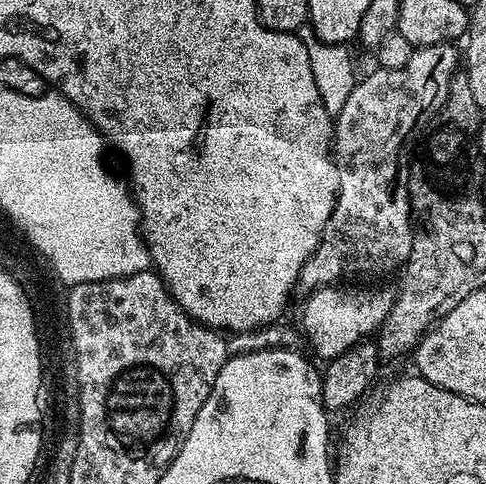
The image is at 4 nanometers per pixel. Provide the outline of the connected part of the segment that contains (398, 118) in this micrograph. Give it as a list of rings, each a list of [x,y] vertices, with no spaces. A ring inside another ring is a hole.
[[[449,42],[420,46],[414,49],[412,60],[404,68],[374,68],[367,78],[355,81],[352,96],[333,119],[332,153],[338,173],[338,199],[318,247],[300,272],[299,291],[333,286],[353,274],[390,274],[394,269],[395,273],[405,266],[412,252],[414,227],[407,191],[394,187],[398,182],[398,153],[424,115],[444,104],[454,75],[460,70],[460,54],[454,49]]]

